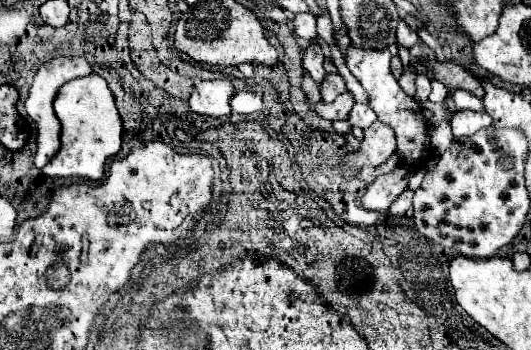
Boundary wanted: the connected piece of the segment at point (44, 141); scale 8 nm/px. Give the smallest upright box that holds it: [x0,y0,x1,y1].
[24,57,94,169]

